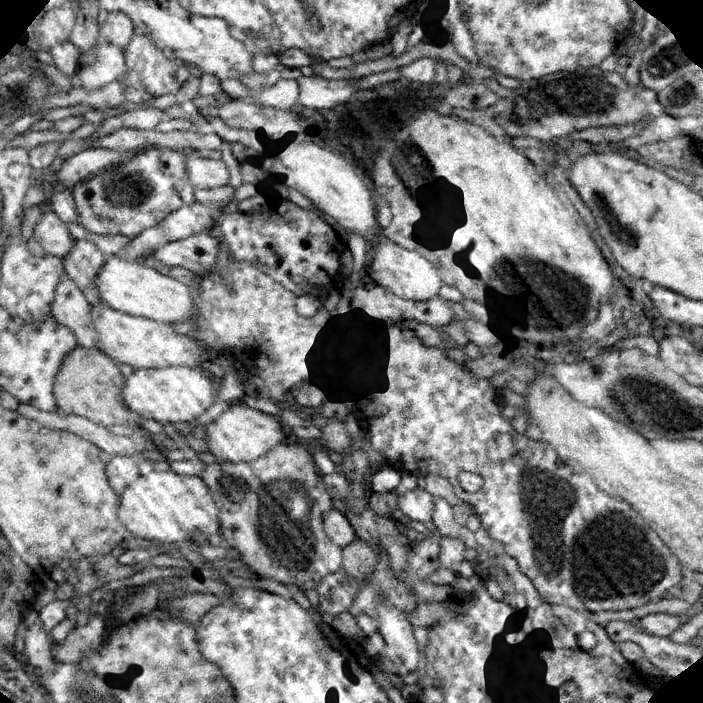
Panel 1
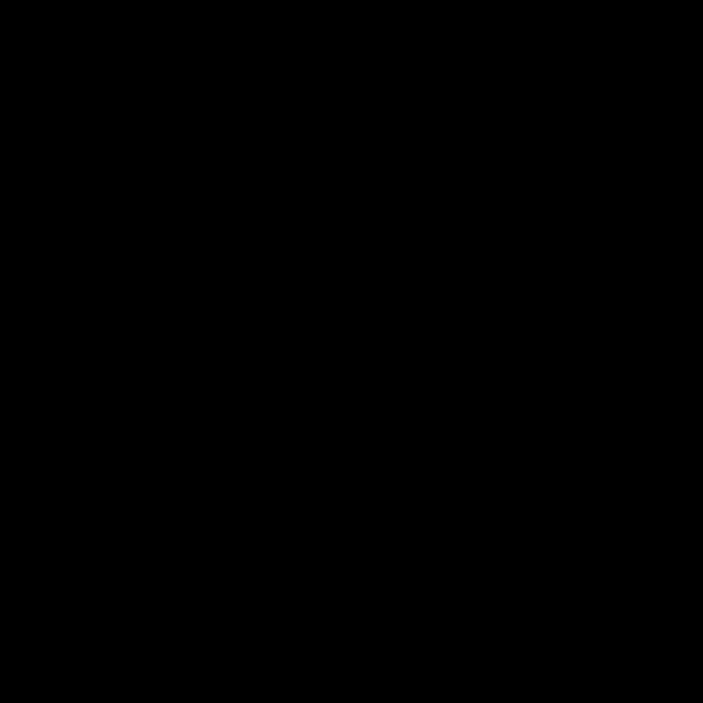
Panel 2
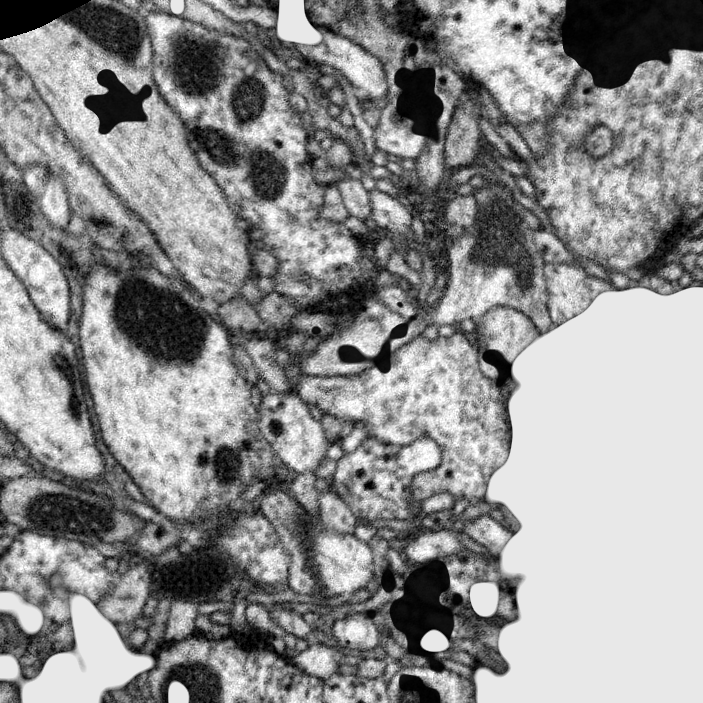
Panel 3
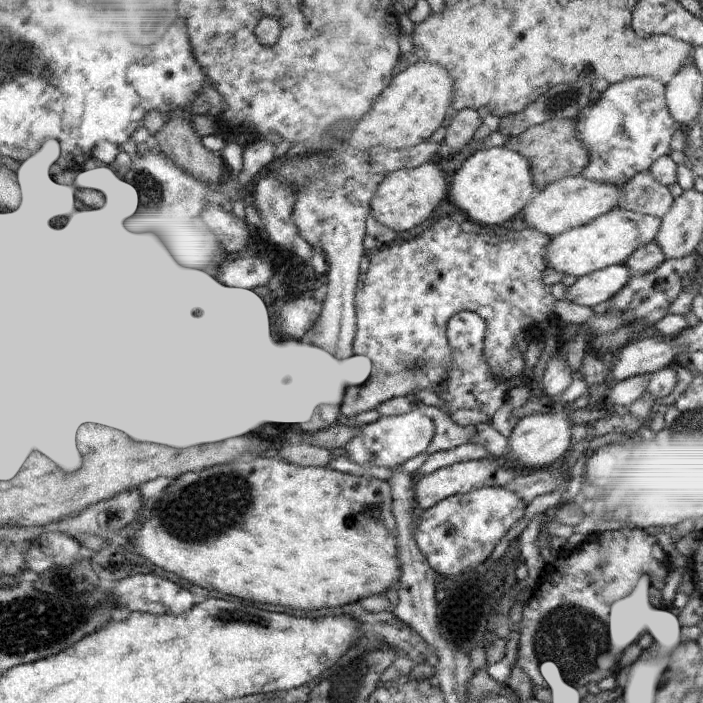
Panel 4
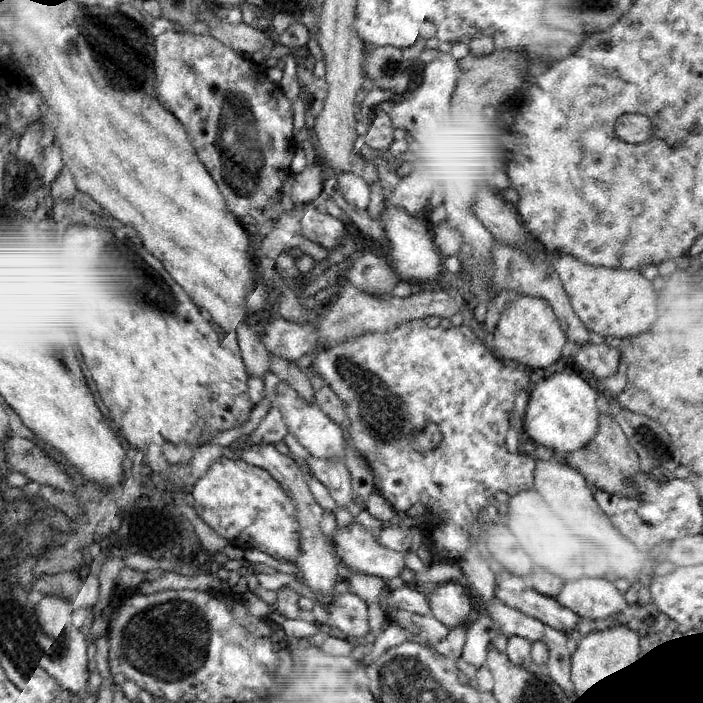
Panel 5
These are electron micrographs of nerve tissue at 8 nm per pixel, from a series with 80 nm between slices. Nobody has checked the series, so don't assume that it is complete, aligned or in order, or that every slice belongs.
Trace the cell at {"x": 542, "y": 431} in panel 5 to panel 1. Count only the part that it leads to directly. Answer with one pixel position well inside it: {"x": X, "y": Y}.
{"x": 170, "y": 393}

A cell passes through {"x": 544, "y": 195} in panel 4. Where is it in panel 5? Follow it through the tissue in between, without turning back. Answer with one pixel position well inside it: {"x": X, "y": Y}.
{"x": 567, "y": 494}

